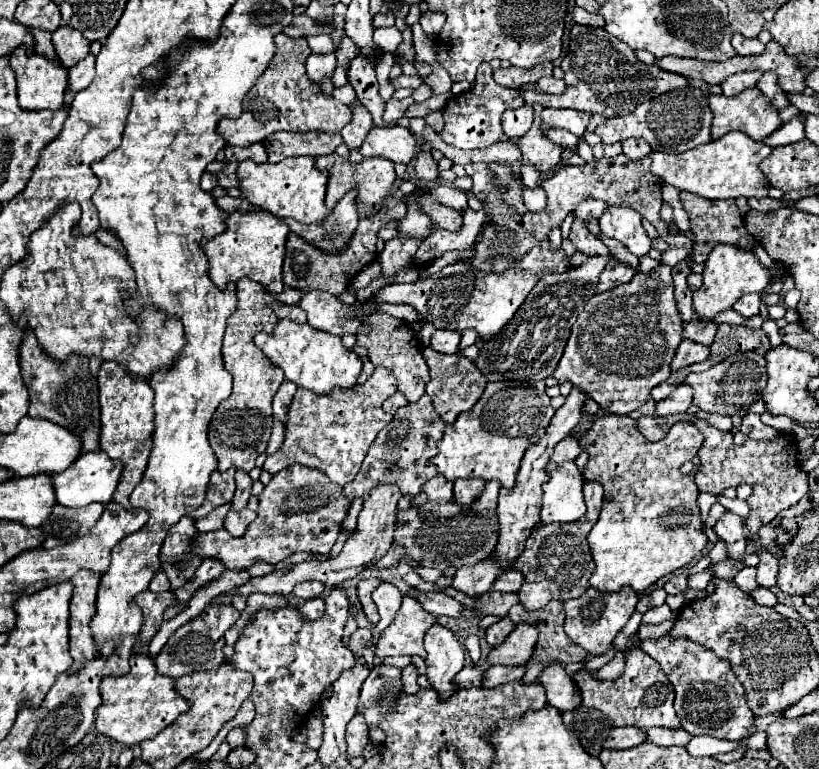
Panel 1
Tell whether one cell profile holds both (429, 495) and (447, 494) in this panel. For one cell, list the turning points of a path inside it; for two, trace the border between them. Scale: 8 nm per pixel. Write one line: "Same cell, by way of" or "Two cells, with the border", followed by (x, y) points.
Same cell, by way of (438, 494)

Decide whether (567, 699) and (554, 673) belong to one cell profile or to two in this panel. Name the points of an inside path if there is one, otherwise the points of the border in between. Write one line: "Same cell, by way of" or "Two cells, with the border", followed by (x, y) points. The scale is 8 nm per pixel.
Same cell, by way of (561, 686)

